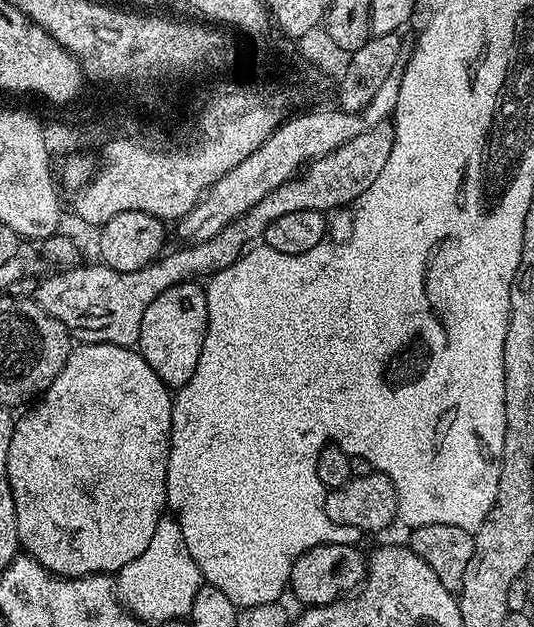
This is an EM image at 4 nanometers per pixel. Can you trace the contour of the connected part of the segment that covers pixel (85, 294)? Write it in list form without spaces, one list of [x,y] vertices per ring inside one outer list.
[[[393,121],[380,122],[374,128],[360,132],[360,136],[355,136],[353,140],[348,140],[348,144],[328,152],[323,158],[315,158],[301,171],[300,176],[289,178],[280,184],[280,188],[268,192],[260,204],[216,232],[212,240],[194,242],[171,254],[163,253],[136,272],[120,272],[101,264],[71,266],[70,269],[54,272],[56,274],[51,278],[43,277],[36,301],[42,305],[44,312],[56,316],[56,320],[60,320],[79,343],[103,342],[113,346],[137,347],[140,320],[144,320],[144,311],[148,304],[152,304],[152,300],[156,300],[156,296],[160,296],[160,292],[168,292],[168,288],[181,282],[205,279],[218,270],[228,268],[242,257],[248,244],[263,237],[265,230],[277,217],[305,210],[329,212],[357,202],[364,192],[368,192],[372,180],[380,176],[384,164],[388,164],[393,143]]]

